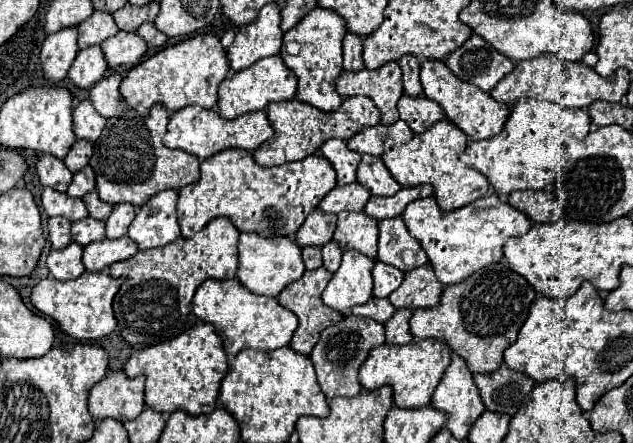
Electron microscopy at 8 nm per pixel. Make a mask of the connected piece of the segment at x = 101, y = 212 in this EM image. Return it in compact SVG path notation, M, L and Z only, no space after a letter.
M90 191L82 201L86 203L90 217L94 217L94 219L108 219L108 215L112 213L112 205L104 203L96 191Z

